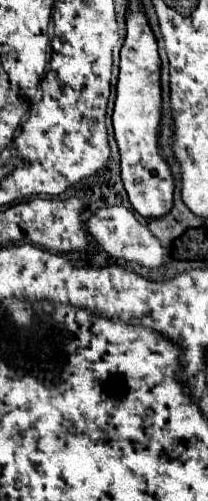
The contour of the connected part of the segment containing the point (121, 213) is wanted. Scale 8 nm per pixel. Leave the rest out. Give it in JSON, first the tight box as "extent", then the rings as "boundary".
{"extent":[88,207,164,269],"boundary":[[[108,207],[108,209],[98,209],[92,219],[88,221],[88,231],[90,235],[104,247],[106,253],[110,253],[116,259],[126,259],[126,261],[134,261],[138,265],[156,269],[160,265],[164,265],[164,249],[160,245],[160,241],[134,217],[132,211],[128,211],[126,207]]]}

